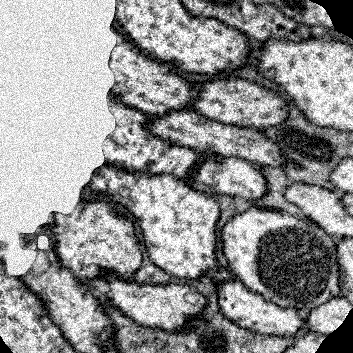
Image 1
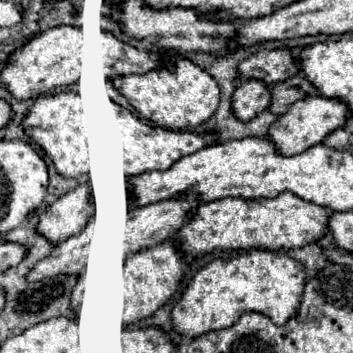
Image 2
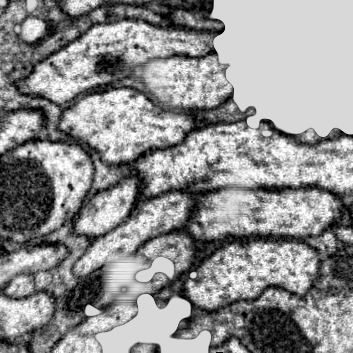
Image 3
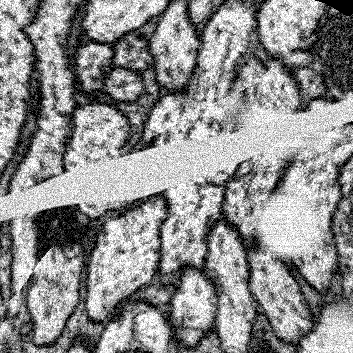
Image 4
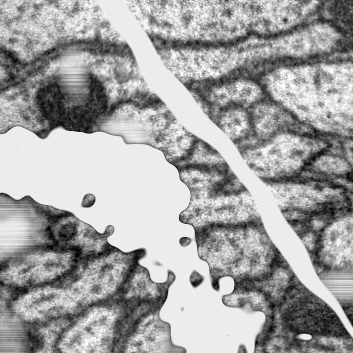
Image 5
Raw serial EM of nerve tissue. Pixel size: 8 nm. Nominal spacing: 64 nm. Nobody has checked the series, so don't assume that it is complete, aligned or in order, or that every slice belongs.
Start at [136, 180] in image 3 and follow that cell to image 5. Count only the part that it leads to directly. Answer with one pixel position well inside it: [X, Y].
[37, 266]

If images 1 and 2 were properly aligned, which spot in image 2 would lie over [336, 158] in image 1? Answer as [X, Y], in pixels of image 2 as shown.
[17, 302]

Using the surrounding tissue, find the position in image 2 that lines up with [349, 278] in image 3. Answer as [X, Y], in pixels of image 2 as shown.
[325, 301]

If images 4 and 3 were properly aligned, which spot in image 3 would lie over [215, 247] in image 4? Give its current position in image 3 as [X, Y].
[156, 207]

